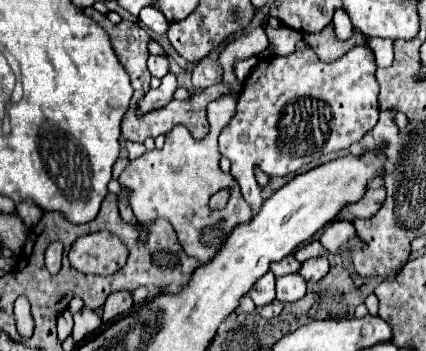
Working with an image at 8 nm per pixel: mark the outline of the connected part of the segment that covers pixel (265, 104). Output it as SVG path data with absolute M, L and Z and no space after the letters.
M355 46L333 62L323 62L311 48L295 50L287 56L271 56L257 64L247 76L243 90L237 98L237 112L219 136L219 150L231 162L231 176L241 188L243 198L253 210L259 208L259 186L255 180L255 168L259 166L269 176L295 174L299 168L319 160L323 154L331 154L359 142L379 118L377 94L379 84L375 80L375 58L367 46Z

